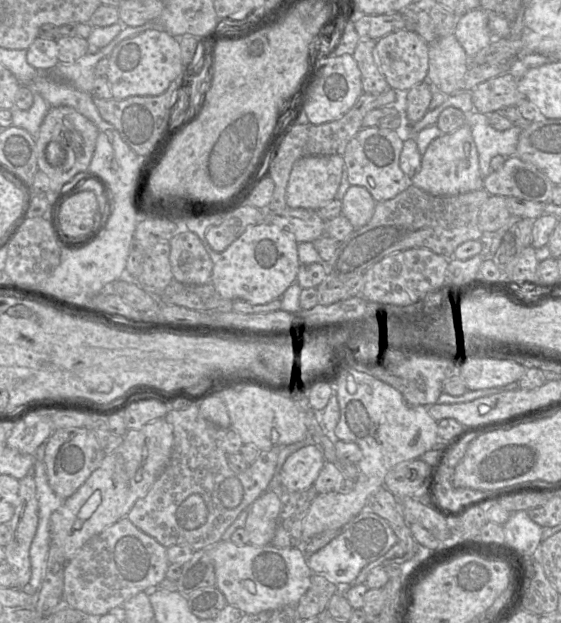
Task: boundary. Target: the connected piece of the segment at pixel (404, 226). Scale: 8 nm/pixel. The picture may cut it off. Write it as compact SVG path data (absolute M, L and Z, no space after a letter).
M411 185L394 198L377 202L371 220L345 240L338 241L333 257L325 261L327 273L338 277L365 274L384 257L410 248L427 248L454 259L453 253L459 245L469 240L480 240L484 235L478 224L478 215L489 196L485 189L456 196L433 196Z

